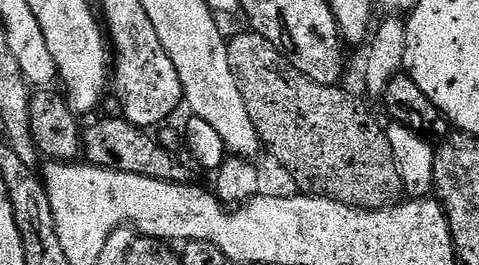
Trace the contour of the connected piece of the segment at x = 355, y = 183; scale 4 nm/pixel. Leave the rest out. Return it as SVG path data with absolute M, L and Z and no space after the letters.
M245 30L241 36L231 37L228 40L228 64L236 74L238 90L242 94L242 102L246 104L246 110L254 122L254 126L260 135L260 143L290 175L296 179L296 184L301 193L322 196L325 200L337 200L340 204L349 204L351 208L367 208L369 210L379 210L381 208L391 208L405 195L406 189L400 171L394 158L394 150L389 133L384 133L384 128L368 113L368 108L356 96L351 96L348 92L343 92L343 87L331 84L315 84L313 80L307 80L295 66L288 63L287 56L280 49L275 48L265 36L259 32Z

